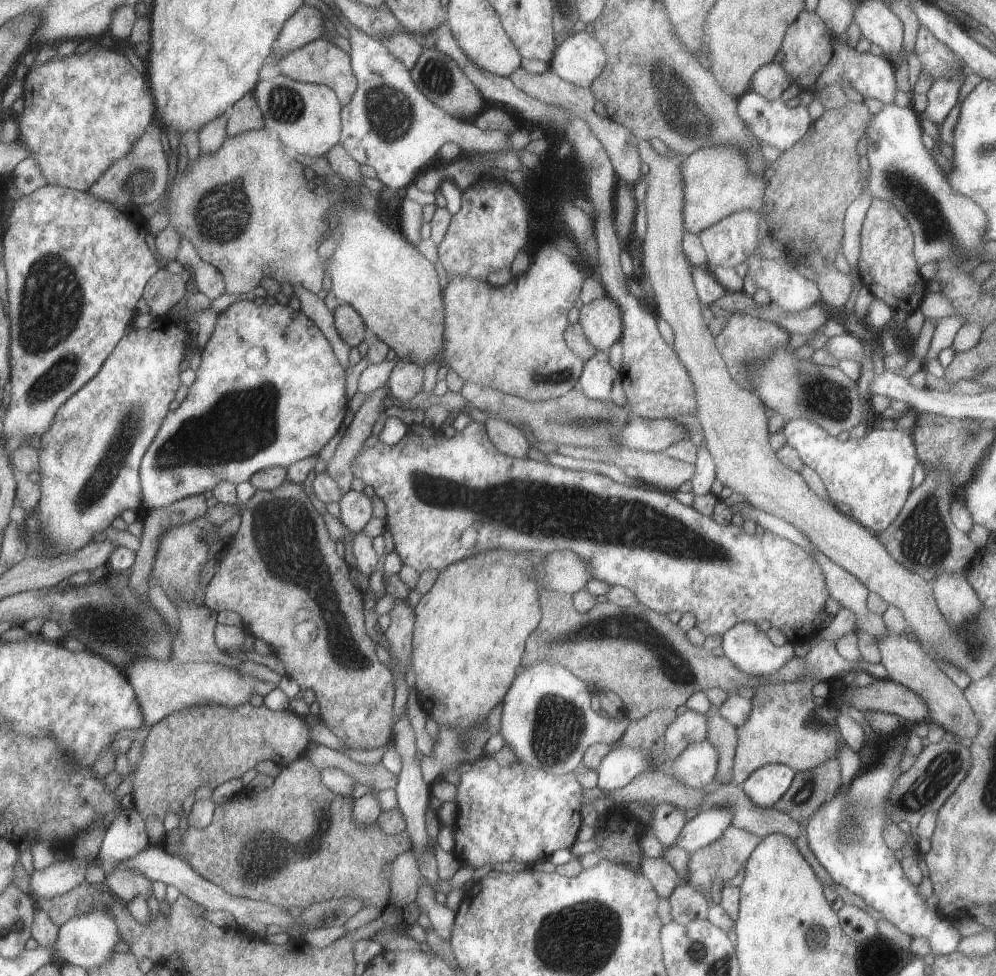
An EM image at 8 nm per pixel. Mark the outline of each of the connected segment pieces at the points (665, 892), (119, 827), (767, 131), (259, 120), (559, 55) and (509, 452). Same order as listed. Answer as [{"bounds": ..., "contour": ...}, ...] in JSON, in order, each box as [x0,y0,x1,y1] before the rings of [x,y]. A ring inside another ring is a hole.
[{"bounds":[639,856,682,899],"contour":[[[644,856],[639,868],[641,874],[652,884],[654,891],[660,896],[669,899],[672,892],[682,884],[682,878],[676,870],[661,858],[655,859]]]},{"bounds":[99,807,149,875],"contour":[[[134,807],[122,810],[117,820],[108,827],[99,851],[105,875],[110,875],[121,861],[144,851],[149,842],[144,818]]]},{"bounds":[738,90,813,153],"contour":[[[750,90],[742,97],[738,98],[738,115],[749,127],[751,134],[754,134],[759,142],[764,145],[776,147],[781,153],[792,149],[808,133],[813,124],[809,108],[804,106],[794,106],[790,108],[783,99],[767,100],[757,91]]]},{"bounds":[227,93,265,137],"contour":[[[252,93],[246,94],[230,109],[227,116],[227,136],[236,137],[250,130],[265,129],[264,118]]]},{"bounds":[549,31,606,88],"contour":[[[584,31],[570,33],[558,43],[549,67],[564,81],[587,88],[602,73],[606,60],[602,44]]]},{"bounds":[485,417,531,459],"contour":[[[490,417],[485,429],[498,451],[511,458],[529,459],[531,444],[516,424]]]}]

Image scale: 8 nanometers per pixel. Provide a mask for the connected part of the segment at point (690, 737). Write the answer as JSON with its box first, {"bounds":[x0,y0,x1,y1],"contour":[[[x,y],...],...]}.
{"bounds":[665,710,707,757],"contour":[[[689,710],[677,716],[675,722],[665,731],[666,755],[675,757],[694,741],[707,739],[707,714]]]}

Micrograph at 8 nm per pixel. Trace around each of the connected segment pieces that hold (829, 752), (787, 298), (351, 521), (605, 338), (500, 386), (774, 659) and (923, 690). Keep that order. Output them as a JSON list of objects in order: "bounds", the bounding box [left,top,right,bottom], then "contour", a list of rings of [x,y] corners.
[{"bounds":[733,682,841,785],"contour":[[[793,682],[793,683],[771,683],[764,684],[760,687],[756,687],[756,695],[753,697],[753,708],[750,714],[750,717],[747,719],[746,723],[743,723],[742,726],[737,728],[737,748],[735,749],[735,760],[733,763],[733,783],[737,783],[741,785],[744,783],[758,768],[762,766],[777,763],[780,765],[790,766],[790,769],[793,769],[796,773],[806,770],[811,770],[825,764],[827,761],[830,761],[832,758],[839,758],[839,745],[841,744],[841,740],[839,739],[839,734],[835,731],[838,729],[837,720],[832,720],[832,724],[825,721],[820,720],[820,718],[816,718],[816,707],[815,698],[812,695],[810,687],[806,684]]]},{"bounds":[747,252,820,311],"contour":[[[754,252],[749,262],[747,276],[756,281],[759,289],[766,290],[771,303],[784,311],[802,311],[820,302],[817,284],[784,263],[762,259]]]},{"bounds":[339,491,374,534],"contour":[[[349,491],[339,505],[341,522],[354,534],[361,532],[374,516],[372,500],[363,491]]]},{"bounds":[579,296,623,351],"contour":[[[608,296],[579,305],[579,324],[597,351],[609,350],[623,334],[621,306]]]},{"bounds":[443,247,588,402],"contour":[[[542,247],[538,250],[534,262],[531,262],[528,272],[524,275],[516,275],[512,281],[499,288],[494,288],[486,281],[476,281],[467,277],[450,277],[448,275],[448,285],[443,292],[445,303],[445,329],[443,343],[443,358],[449,369],[454,370],[464,382],[471,381],[475,384],[500,390],[501,392],[522,398],[527,402],[543,402],[550,398],[559,398],[565,396],[579,386],[579,381],[583,372],[584,362],[566,345],[564,336],[569,326],[568,314],[579,305],[583,283],[588,273],[588,269],[584,268],[580,263],[570,259],[568,255],[561,251],[555,250],[553,247]]]},{"bounds":[722,622,797,677],"contour":[[[740,622],[737,626],[730,628],[722,638],[725,658],[728,658],[740,673],[746,674],[748,677],[768,677],[782,669],[782,666],[785,666],[794,656],[797,656],[795,644],[788,642],[782,647],[774,646],[767,634],[760,631],[752,622]]]},{"bounds":[875,630,979,740],"contour":[[[887,630],[884,639],[875,638],[882,655],[881,663],[888,670],[891,681],[911,689],[922,697],[928,708],[929,720],[950,731],[958,740],[973,740],[979,732],[979,723],[972,711],[964,690],[960,689],[942,670],[925,654],[918,640],[908,640],[906,634],[894,635]]]}]

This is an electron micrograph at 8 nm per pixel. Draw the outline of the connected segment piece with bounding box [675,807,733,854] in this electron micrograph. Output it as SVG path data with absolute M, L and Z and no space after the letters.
M711 807L700 811L684 826L675 846L692 854L718 841L732 824L733 810L730 807Z

